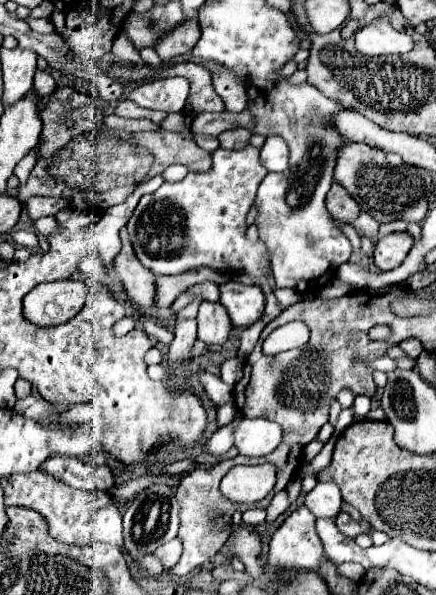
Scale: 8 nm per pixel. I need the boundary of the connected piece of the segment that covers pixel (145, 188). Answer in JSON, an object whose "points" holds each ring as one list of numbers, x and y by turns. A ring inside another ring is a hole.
{"points":[[155,175,153,179,149,179,147,183,141,183,135,187,135,191,119,205,113,205,105,211,105,215,101,217,101,221,91,227,91,235,97,243,97,251,105,257,105,265,109,269,109,273,113,273,113,259,115,255,119,253,121,249,121,239,119,239,119,231,123,225,127,225,129,217,133,215,139,199,145,195,145,193,153,193,161,187,163,183,163,177,161,175]]}

